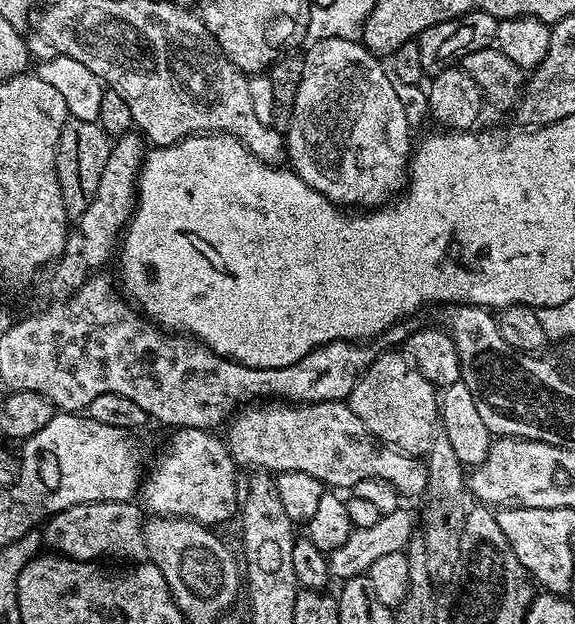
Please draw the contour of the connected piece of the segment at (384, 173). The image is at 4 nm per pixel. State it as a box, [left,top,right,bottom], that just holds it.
[287,37,411,209]

